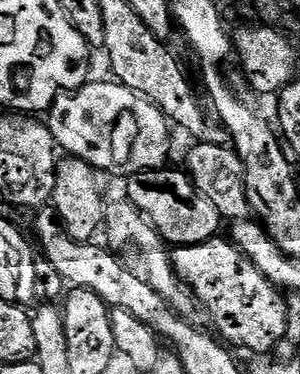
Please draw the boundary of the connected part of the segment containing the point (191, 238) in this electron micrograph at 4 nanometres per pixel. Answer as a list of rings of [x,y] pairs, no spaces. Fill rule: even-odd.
[[[169,170],[141,171],[137,175],[128,176],[128,202],[132,203],[140,214],[142,211],[149,218],[148,226],[156,231],[166,244],[190,247],[214,238],[220,232],[217,230],[223,226],[223,220],[215,205],[211,205],[211,201],[207,201],[207,197],[199,193],[196,183],[184,170]]]

